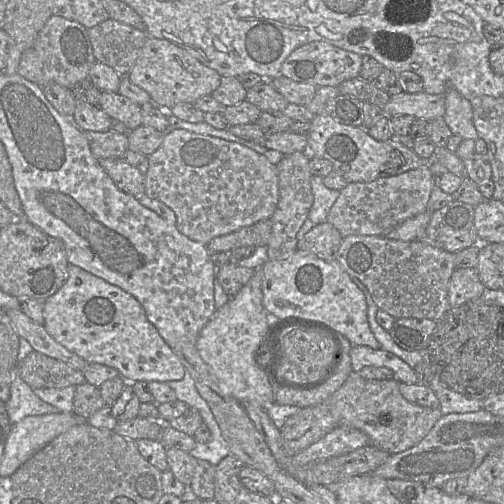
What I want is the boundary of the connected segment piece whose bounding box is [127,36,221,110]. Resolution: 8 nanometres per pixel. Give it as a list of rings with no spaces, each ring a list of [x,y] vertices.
[[[149,36],[127,76],[163,110],[169,110],[178,103],[193,104],[199,98],[211,95],[221,83],[218,72],[202,64],[184,49],[167,40]]]

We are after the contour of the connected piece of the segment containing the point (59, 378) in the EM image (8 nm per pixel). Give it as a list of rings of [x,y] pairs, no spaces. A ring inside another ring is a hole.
[[[34,350],[16,366],[21,379],[32,389],[64,388],[86,382],[83,372]]]

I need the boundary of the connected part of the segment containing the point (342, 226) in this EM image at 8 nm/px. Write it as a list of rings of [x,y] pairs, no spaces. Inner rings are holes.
[[[429,166],[372,182],[349,183],[340,191],[328,213],[327,222],[333,225],[342,237],[385,236],[404,221],[428,211],[428,202],[436,183],[438,178]]]

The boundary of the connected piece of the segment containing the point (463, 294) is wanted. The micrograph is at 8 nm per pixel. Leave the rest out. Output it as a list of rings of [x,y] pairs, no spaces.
[[[476,268],[456,269],[449,285],[450,307],[457,307],[467,301],[484,297],[486,290]]]

